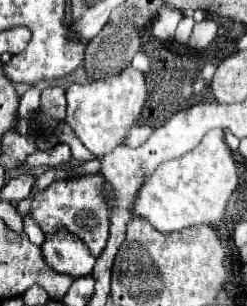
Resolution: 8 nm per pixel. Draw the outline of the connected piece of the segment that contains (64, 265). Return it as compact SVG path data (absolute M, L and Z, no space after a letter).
M59 230L55 236L47 236L41 252L53 270L73 278L89 276L95 266L95 256L89 254L89 248L65 230Z

